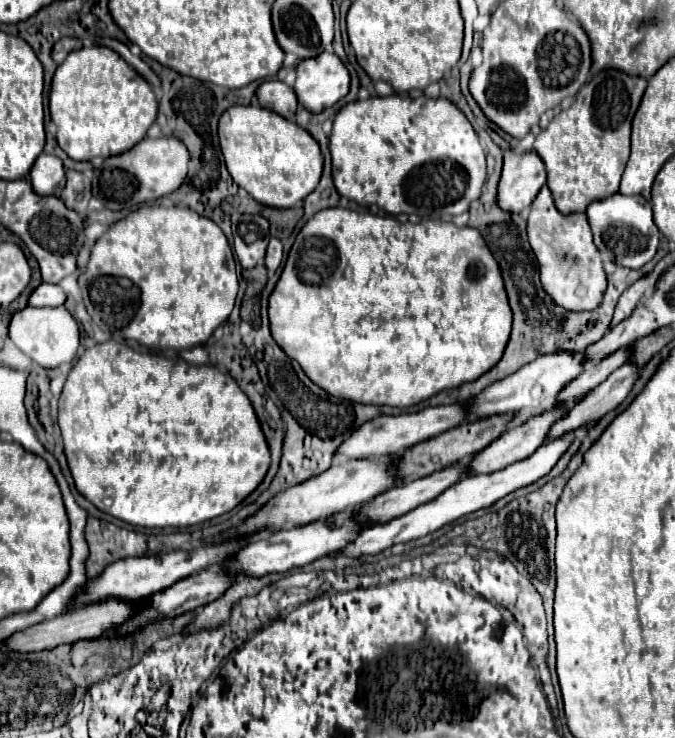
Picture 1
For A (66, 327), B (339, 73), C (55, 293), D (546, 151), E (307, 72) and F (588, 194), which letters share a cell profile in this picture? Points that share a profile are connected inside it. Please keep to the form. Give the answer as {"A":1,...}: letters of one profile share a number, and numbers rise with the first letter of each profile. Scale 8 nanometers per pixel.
{"A":1,"B":2,"C":3,"D":4,"E":2,"F":4}

